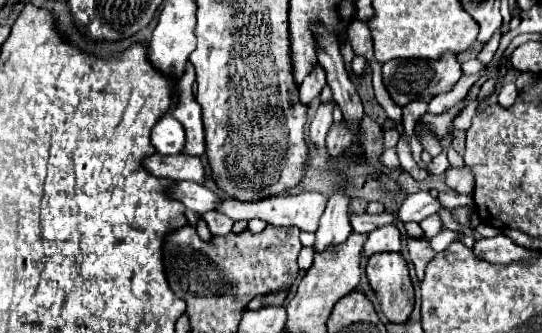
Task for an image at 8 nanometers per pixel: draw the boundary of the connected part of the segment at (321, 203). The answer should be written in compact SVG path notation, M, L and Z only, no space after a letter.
M300 192L298 196L278 196L278 198L266 198L266 200L258 200L258 202L240 202L240 200L224 198L216 210L226 214L232 220L260 218L260 220L270 222L274 226L298 226L300 230L314 232L316 226L318 226L318 220L324 214L324 206L326 206L326 198L322 194Z

